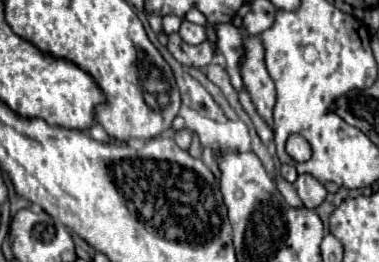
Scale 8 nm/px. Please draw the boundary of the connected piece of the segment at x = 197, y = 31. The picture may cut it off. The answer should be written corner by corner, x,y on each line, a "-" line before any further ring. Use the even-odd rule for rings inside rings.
182,19
182,25
180,25
180,37
190,43
190,45
200,45
202,41
206,41
206,31
202,25
196,25
196,23
190,23
186,19

